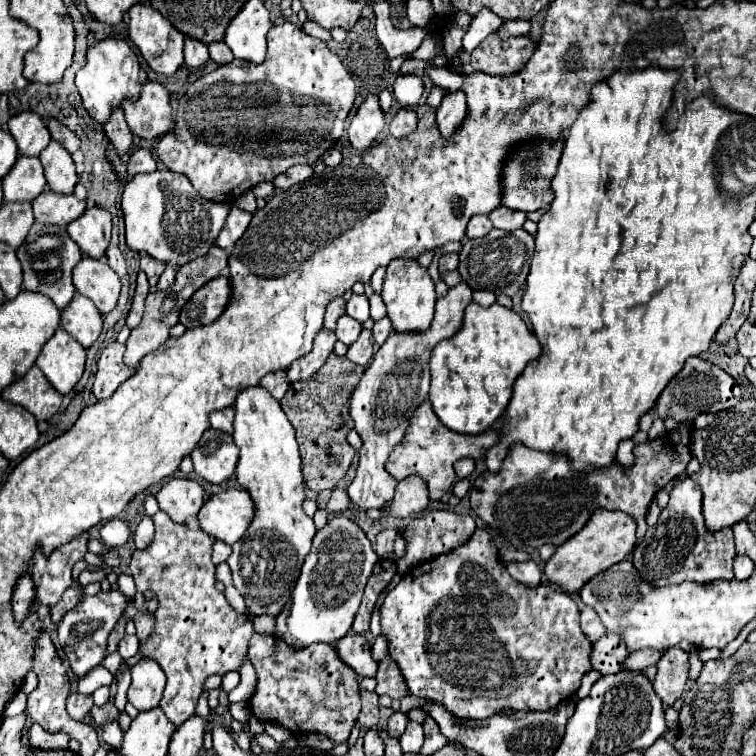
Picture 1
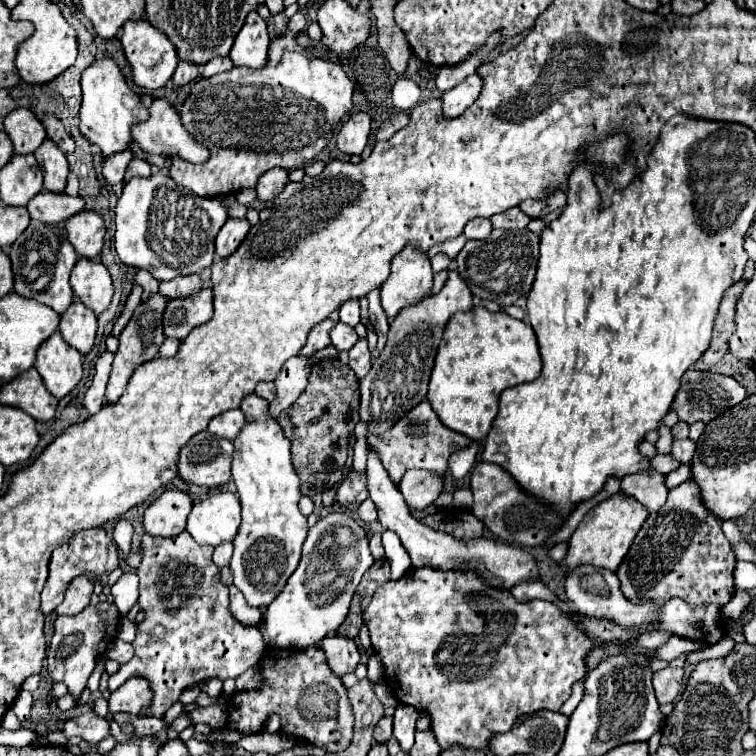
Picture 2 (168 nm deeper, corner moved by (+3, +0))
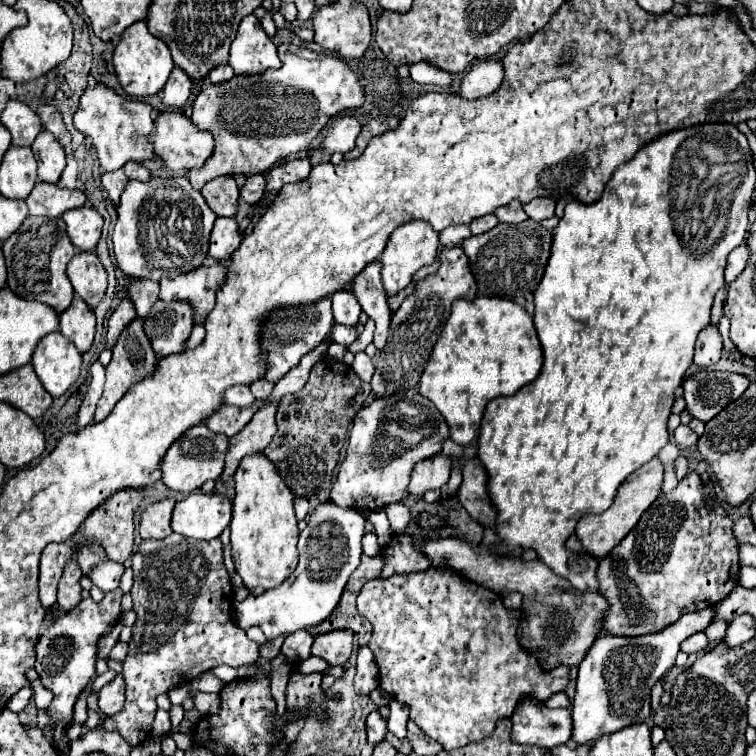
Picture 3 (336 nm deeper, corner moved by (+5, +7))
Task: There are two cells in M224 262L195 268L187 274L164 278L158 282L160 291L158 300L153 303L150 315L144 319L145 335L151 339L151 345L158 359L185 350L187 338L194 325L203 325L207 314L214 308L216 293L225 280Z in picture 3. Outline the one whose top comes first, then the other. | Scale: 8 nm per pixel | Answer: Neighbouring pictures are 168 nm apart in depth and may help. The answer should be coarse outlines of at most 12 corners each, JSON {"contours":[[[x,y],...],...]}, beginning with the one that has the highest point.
{"contours":[[[224,262],[158,282],[158,299],[191,302],[203,325],[225,280]],[[158,299],[143,325],[158,359],[183,352],[189,300]]]}

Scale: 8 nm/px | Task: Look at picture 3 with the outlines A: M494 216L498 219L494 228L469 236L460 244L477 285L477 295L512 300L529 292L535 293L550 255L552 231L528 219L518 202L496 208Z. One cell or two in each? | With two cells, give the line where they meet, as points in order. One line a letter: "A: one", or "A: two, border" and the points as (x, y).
A: two, border (527, 219), (518, 223), (498, 223)

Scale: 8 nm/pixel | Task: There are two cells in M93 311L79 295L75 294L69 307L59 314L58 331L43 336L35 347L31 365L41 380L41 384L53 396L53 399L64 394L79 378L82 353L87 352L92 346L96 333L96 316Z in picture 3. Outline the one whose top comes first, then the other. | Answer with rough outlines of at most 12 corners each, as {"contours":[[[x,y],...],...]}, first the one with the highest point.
{"contours":[[[79,295],[59,314],[58,331],[80,353],[94,342],[96,316]],[[59,331],[37,343],[31,365],[60,397],[79,378],[82,353]]]}

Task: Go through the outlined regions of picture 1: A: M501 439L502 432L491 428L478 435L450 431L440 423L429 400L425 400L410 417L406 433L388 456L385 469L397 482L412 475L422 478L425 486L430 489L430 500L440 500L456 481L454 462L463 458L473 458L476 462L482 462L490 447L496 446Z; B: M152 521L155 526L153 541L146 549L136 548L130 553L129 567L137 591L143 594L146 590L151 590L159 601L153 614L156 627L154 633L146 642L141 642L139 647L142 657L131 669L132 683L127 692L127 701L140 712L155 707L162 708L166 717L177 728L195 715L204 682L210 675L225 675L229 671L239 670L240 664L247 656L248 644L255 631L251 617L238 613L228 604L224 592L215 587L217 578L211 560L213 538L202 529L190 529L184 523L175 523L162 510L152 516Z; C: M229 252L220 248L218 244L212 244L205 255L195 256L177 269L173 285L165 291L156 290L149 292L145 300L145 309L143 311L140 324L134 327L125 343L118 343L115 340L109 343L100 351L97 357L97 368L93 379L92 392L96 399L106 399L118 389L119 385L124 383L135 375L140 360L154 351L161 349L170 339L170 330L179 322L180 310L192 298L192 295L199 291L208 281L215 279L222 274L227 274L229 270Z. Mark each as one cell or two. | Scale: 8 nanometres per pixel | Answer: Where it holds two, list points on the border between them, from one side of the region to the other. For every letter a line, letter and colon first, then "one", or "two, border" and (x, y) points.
A: one
B: two, border (142, 656), (151, 657), (165, 675), (166, 679), (159, 700), (159, 706)
C: two, border (125, 343), (123, 360), (128, 365), (136, 368)

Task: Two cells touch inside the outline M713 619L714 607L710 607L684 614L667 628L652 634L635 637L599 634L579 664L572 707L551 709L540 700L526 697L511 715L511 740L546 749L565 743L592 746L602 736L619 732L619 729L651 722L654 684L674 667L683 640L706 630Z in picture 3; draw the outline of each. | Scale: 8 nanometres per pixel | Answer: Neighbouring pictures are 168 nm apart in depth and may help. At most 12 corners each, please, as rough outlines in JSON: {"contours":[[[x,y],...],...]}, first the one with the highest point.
{"contours":[[[714,607],[652,634],[599,634],[569,744],[649,723],[651,690]],[[530,697],[510,720],[516,744],[551,749],[569,743],[570,709]]]}

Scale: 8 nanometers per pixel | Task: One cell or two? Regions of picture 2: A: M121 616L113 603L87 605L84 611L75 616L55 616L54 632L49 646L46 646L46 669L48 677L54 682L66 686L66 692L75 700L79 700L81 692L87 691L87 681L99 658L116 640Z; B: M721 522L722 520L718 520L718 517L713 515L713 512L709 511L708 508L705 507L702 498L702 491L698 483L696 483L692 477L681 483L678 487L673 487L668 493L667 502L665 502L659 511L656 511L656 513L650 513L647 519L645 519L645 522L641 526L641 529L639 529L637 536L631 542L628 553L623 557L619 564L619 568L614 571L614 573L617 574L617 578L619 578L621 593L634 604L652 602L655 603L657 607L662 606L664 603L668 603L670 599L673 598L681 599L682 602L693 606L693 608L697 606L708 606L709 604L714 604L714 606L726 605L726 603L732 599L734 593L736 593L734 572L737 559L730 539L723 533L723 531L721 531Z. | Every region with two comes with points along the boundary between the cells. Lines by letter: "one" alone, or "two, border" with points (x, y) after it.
A: one
B: one

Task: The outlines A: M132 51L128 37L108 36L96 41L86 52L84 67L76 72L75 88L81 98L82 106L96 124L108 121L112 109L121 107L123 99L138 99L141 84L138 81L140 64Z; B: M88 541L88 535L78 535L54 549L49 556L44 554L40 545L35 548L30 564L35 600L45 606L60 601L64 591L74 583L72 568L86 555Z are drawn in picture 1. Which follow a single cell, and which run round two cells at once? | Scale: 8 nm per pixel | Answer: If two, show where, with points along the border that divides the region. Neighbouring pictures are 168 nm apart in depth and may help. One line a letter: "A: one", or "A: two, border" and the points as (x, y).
A: one
B: one

